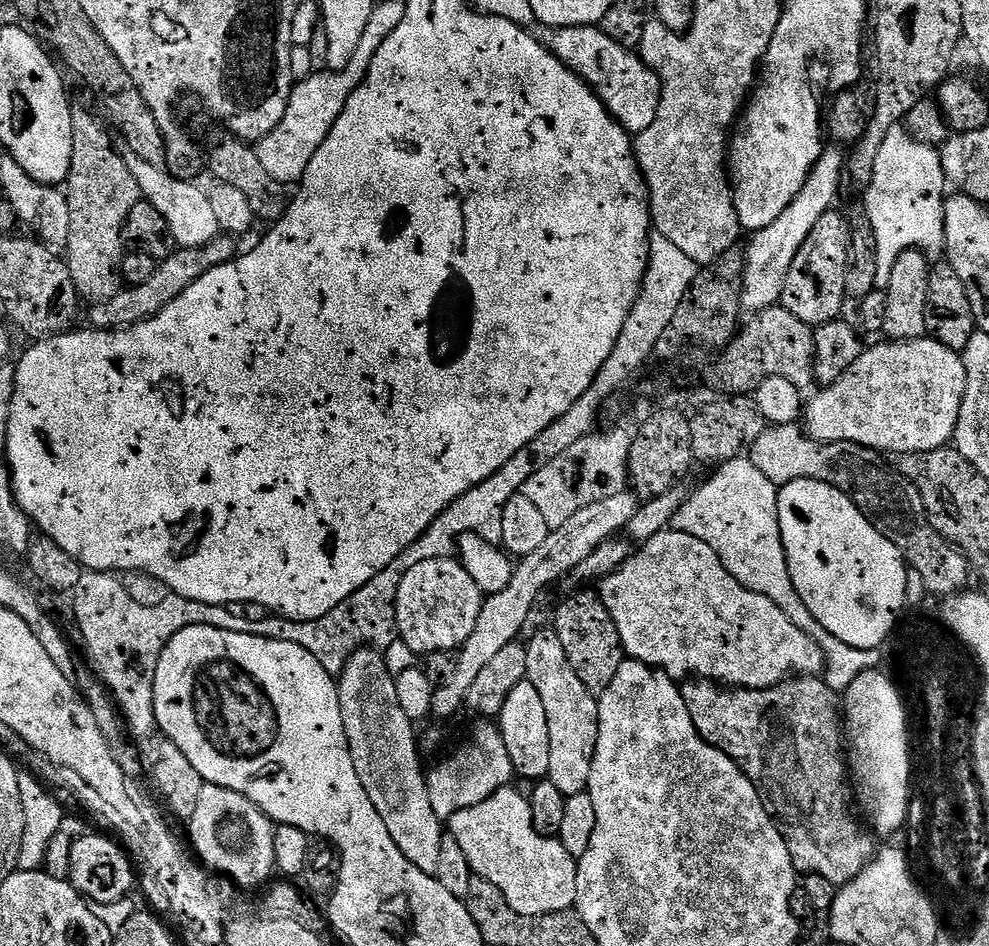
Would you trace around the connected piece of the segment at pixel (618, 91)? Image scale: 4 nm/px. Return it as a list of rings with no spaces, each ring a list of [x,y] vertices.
[[[566,26],[551,29],[548,49],[576,76],[581,76],[603,102],[606,110],[629,134],[639,134],[654,126],[660,105],[660,79],[633,49],[605,34],[603,27]]]

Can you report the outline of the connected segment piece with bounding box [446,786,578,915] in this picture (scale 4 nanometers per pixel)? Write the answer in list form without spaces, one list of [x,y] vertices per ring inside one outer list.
[[[503,788],[478,806],[458,810],[447,820],[447,831],[462,846],[473,873],[494,882],[519,914],[567,912],[576,903],[577,857],[569,854],[559,838],[544,836],[536,829],[527,795],[514,789]]]

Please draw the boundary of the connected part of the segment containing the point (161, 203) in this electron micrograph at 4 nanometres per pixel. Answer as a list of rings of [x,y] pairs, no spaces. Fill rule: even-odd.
[[[139,158],[133,159],[131,165],[141,197],[149,200],[158,210],[162,210],[162,218],[170,222],[170,230],[179,247],[200,248],[215,236],[221,235],[222,229],[214,206],[210,204],[210,195],[199,188],[199,183],[179,180],[177,176],[170,175],[167,167],[151,164]]]

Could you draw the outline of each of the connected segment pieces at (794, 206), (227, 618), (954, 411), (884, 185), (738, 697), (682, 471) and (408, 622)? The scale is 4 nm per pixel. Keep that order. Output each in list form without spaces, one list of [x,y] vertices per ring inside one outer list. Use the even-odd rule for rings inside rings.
[[[825,147],[824,153],[818,158],[816,165],[810,170],[802,190],[762,230],[751,233],[748,248],[744,258],[744,285],[742,286],[742,305],[749,313],[755,314],[761,312],[764,308],[775,308],[780,304],[782,290],[786,286],[786,274],[790,274],[790,266],[794,258],[798,258],[798,250],[802,250],[802,242],[810,238],[810,230],[818,224],[818,218],[822,214],[833,211],[836,195],[840,192],[840,178],[846,174],[846,156],[840,153],[839,147]],[[749,308],[749,309],[748,309]]]
[[[81,571],[72,598],[76,624],[80,627],[80,636],[88,651],[87,663],[113,697],[120,692],[122,696],[124,692],[140,692],[140,680],[156,678],[162,650],[166,650],[170,638],[174,638],[178,630],[186,630],[186,626],[205,624],[229,628],[238,634],[265,635],[262,622],[250,622],[249,619],[233,616],[226,604],[194,602],[190,598],[170,594],[166,602],[158,606],[142,606],[130,598],[123,579],[110,572]]]
[[[925,338],[923,340],[902,340],[899,342],[883,342],[884,344],[876,344],[865,347],[864,352],[858,358],[858,362],[854,362],[854,366],[850,366],[850,370],[846,370],[846,374],[842,374],[842,378],[838,378],[838,382],[829,384],[819,389],[813,400],[807,401],[806,407],[802,413],[802,424],[809,436],[814,440],[821,440],[824,443],[834,443],[846,440],[848,442],[857,443],[858,446],[866,446],[873,448],[881,454],[899,454],[902,452],[929,452],[930,450],[938,450],[945,447],[955,437],[956,423],[958,422],[958,414],[962,410],[962,402],[966,394],[966,366],[964,365],[963,355],[955,352],[953,348],[947,348],[942,342]]]
[[[902,126],[894,127],[886,134],[882,150],[874,162],[872,181],[866,185],[868,192],[862,207],[868,213],[872,237],[876,239],[878,258],[877,289],[887,289],[890,270],[898,262],[898,254],[911,248],[931,253],[931,248],[944,239],[944,202],[946,181],[937,149],[926,146]]]
[[[796,674],[784,680],[781,684],[775,684],[772,688],[734,688],[717,684],[715,680],[692,678],[681,687],[680,693],[686,702],[686,710],[690,710],[690,719],[694,721],[694,726],[702,739],[710,742],[710,746],[722,750],[729,758],[734,760],[760,792],[766,810],[772,815],[782,838],[788,844],[792,862],[797,869],[804,874],[822,875],[835,886],[843,886],[851,882],[876,855],[878,840],[871,831],[865,830],[863,832],[860,829],[861,821],[858,819],[857,813],[854,811],[853,801],[850,799],[850,772],[846,767],[846,740],[842,735],[842,700],[838,693],[830,690],[827,682],[816,674]]]
[[[666,411],[655,414],[634,438],[628,459],[628,479],[631,491],[637,497],[651,498],[666,494],[677,487],[679,476],[684,476],[694,465],[692,443],[688,440],[688,425],[683,417],[675,412]]]
[[[430,558],[426,562],[418,562],[418,566],[413,566],[411,570],[406,570],[406,574],[402,578],[402,586],[398,586],[398,598],[396,599],[396,631],[399,639],[404,640],[412,650],[419,654],[427,654],[429,652],[452,652],[459,649],[461,644],[466,642],[466,638],[470,638],[470,633],[474,631],[474,625],[478,623],[478,614],[482,610],[485,593],[480,591],[478,582],[466,571],[463,564],[456,558]]]

